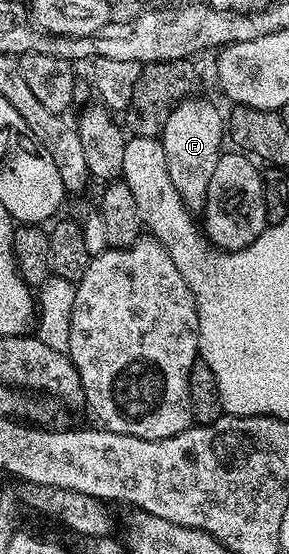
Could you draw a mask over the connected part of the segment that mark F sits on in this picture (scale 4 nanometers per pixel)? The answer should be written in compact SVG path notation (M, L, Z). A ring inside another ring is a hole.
M193 96L178 103L174 112L166 120L159 135L162 148L166 152L166 168L170 172L170 181L177 189L182 204L191 212L200 212L204 208L204 197L210 188L210 176L218 164L222 147L226 142L226 118L212 102Z

